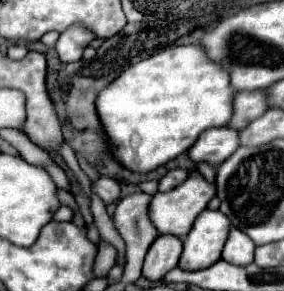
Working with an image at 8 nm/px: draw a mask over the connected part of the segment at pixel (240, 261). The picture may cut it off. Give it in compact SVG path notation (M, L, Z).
M232 227L222 251L222 259L230 261L232 265L250 265L254 259L254 249L256 245L252 243L252 239L240 229Z

